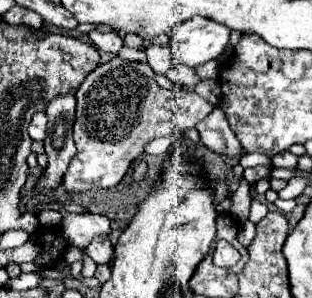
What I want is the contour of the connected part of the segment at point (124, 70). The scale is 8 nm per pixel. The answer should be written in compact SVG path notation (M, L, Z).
M113 57L111 61L97 65L97 69L93 69L89 77L81 83L75 97L77 97L77 115L75 115L77 117L75 119L77 155L63 177L63 187L69 195L115 187L127 175L127 171L131 169L131 163L139 155L143 155L145 145L149 141L169 133L181 135L185 129L195 127L201 119L205 119L213 111L213 105L207 103L203 97L199 97L195 91L163 89L157 85L155 73L147 63L125 61L121 57Z

